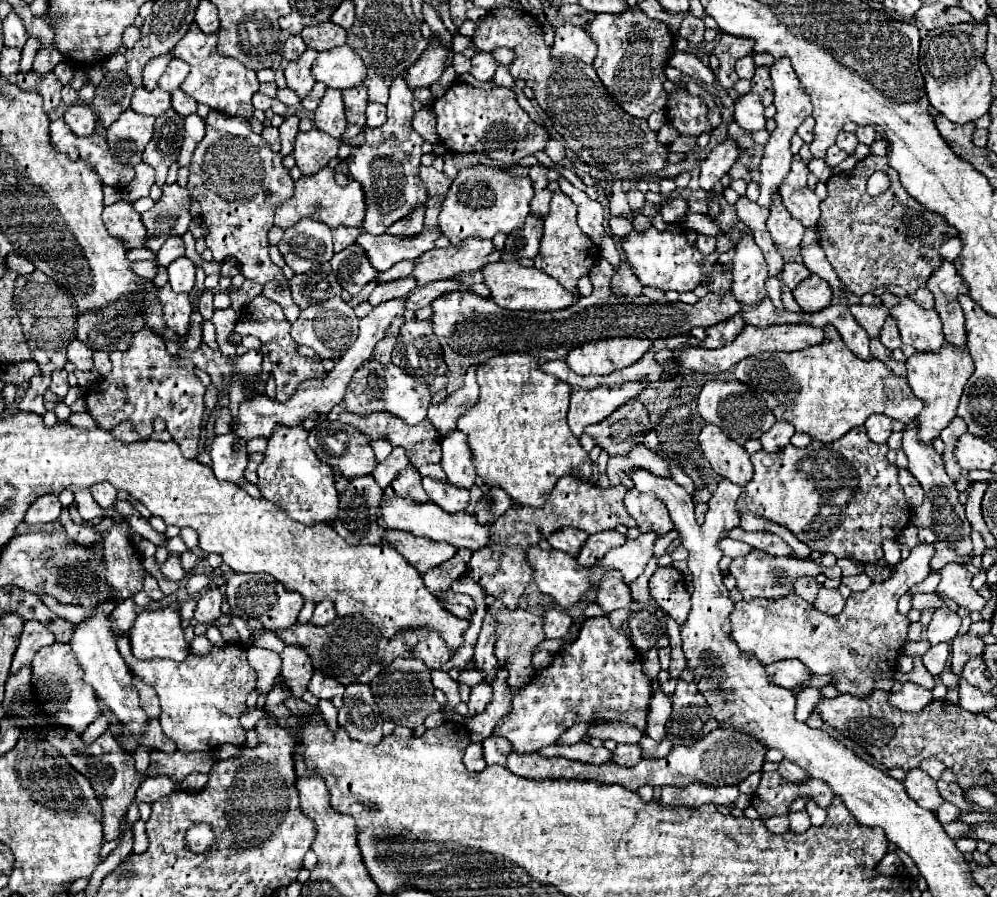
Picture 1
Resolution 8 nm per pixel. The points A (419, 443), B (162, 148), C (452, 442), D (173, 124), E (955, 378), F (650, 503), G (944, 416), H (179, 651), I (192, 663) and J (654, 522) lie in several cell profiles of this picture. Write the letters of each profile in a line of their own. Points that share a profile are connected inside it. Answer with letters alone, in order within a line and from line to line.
A
B D
C
E G
F J
H
I

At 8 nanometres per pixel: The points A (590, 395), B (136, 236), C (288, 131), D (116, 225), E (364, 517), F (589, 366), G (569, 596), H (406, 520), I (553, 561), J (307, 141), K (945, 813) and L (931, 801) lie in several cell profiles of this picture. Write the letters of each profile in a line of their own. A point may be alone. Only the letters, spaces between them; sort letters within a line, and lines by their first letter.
A
B D
C
E
F
G I
H
J
K
L

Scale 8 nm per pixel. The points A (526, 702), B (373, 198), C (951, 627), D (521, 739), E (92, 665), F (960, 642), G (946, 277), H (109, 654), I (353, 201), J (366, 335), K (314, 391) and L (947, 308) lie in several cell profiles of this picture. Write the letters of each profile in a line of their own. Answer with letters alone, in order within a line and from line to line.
A D
B
C
E H
F
G L
I
J K

